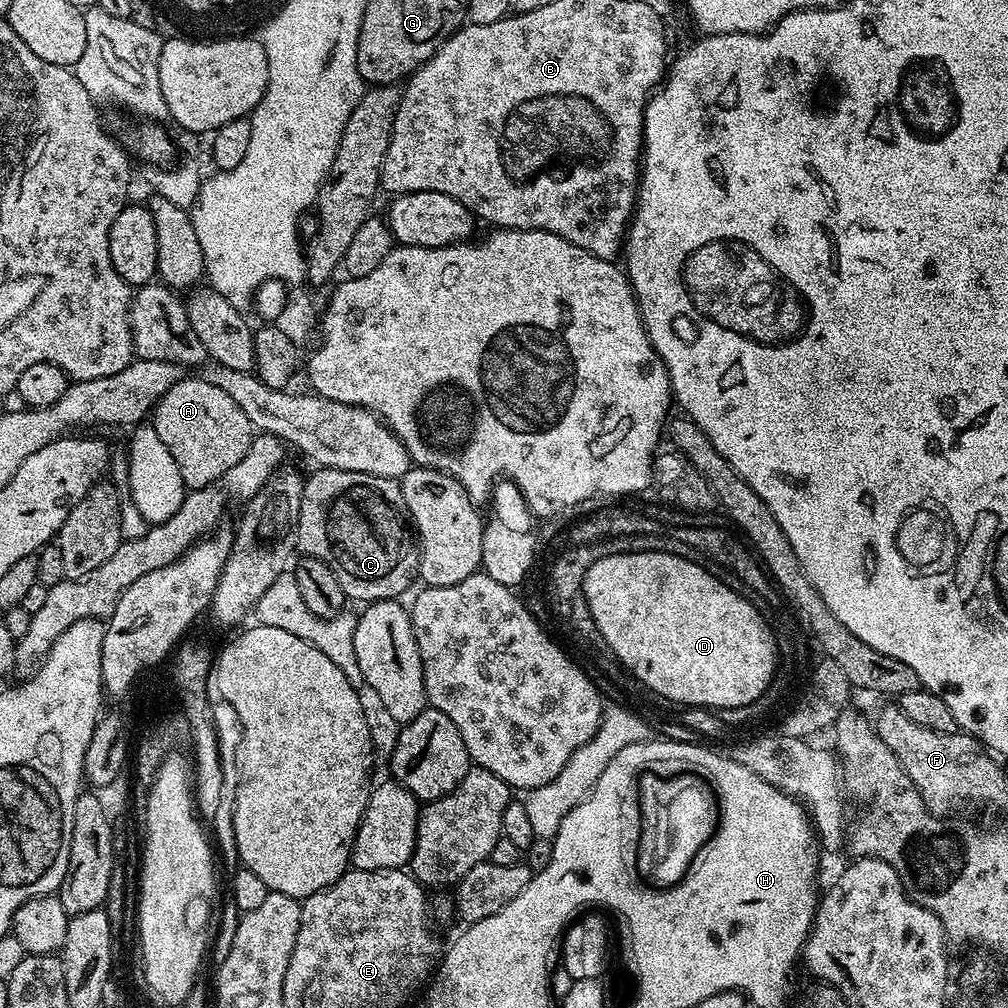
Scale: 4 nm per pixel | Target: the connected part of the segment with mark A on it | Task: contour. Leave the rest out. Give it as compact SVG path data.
M202 378L179 380L159 402L150 416L150 426L162 438L166 450L178 462L185 489L211 488L250 450L254 429L250 418L242 414L238 402L226 390Z

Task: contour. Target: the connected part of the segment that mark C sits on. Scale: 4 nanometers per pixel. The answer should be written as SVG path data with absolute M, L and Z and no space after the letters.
M316 468L313 473L314 474L312 477L309 475L307 479L305 479L304 489L302 490L302 506L298 510L298 522L296 523L297 549L299 549L299 551L303 553L303 555L313 556L314 558L318 558L322 562L326 562L330 566L330 570L334 570L334 578L338 578L338 586L342 586L345 597L347 597L349 601L364 600L363 602L371 602L374 600L396 600L397 598L400 598L400 595L402 595L403 592L411 586L412 579L414 581L417 579L418 573L420 571L420 545L418 543L418 537L414 531L414 525L408 515L408 507L406 506L406 502L402 498L402 490L400 489L399 480L391 480L390 478L378 478L378 474L358 474L354 470L334 470L333 468Z

